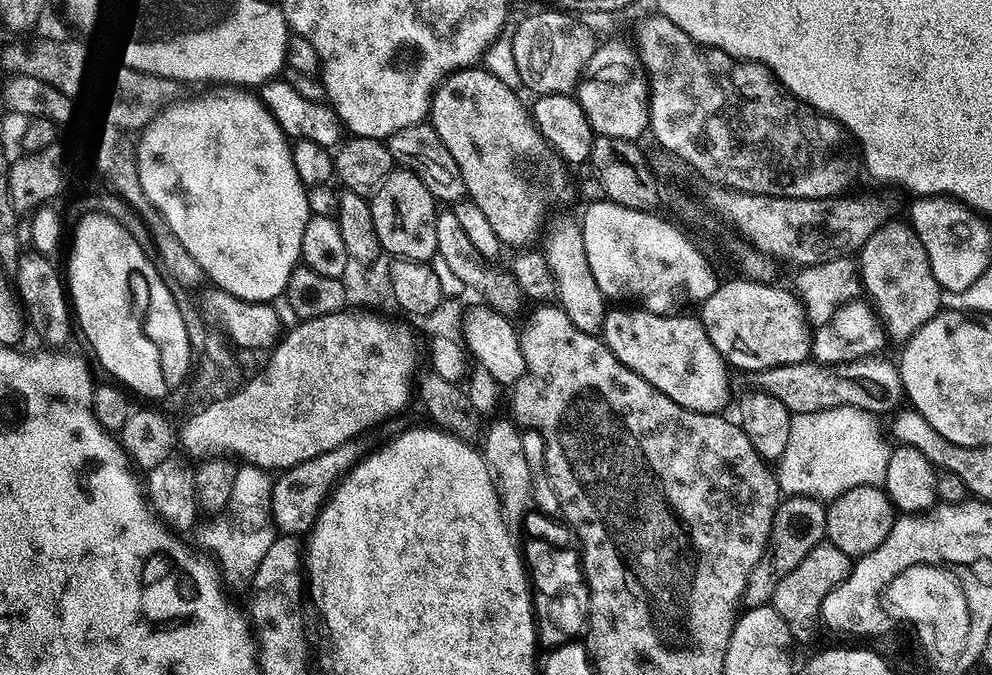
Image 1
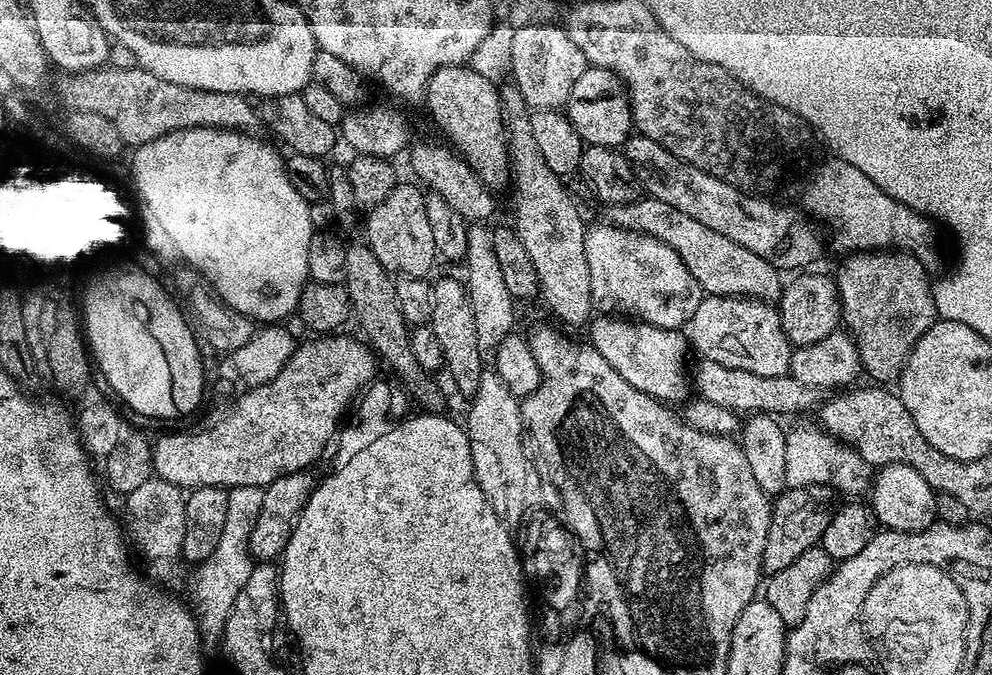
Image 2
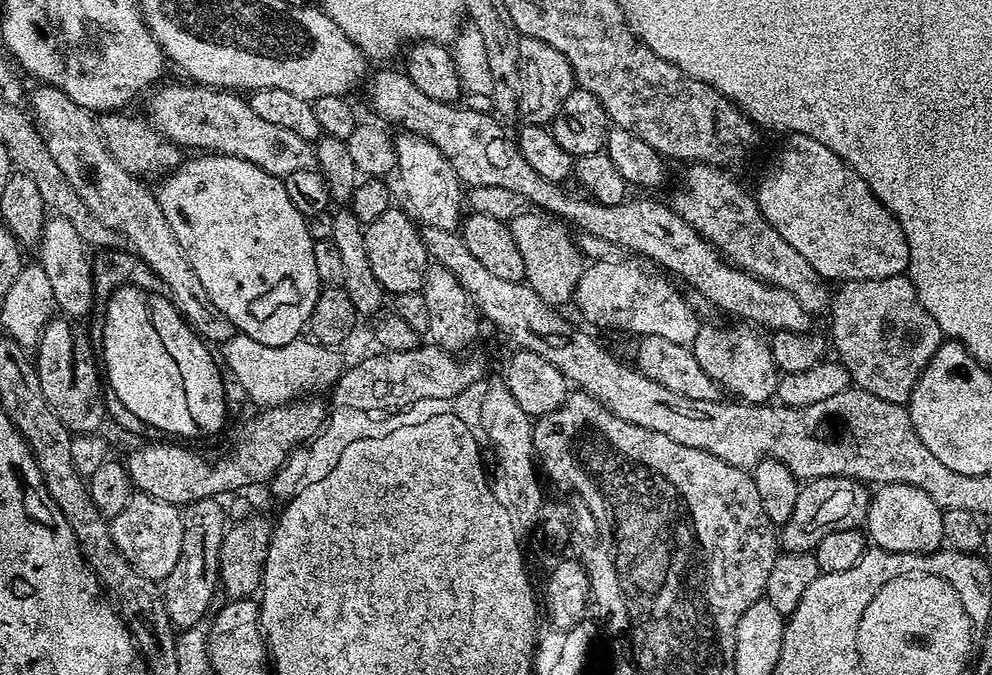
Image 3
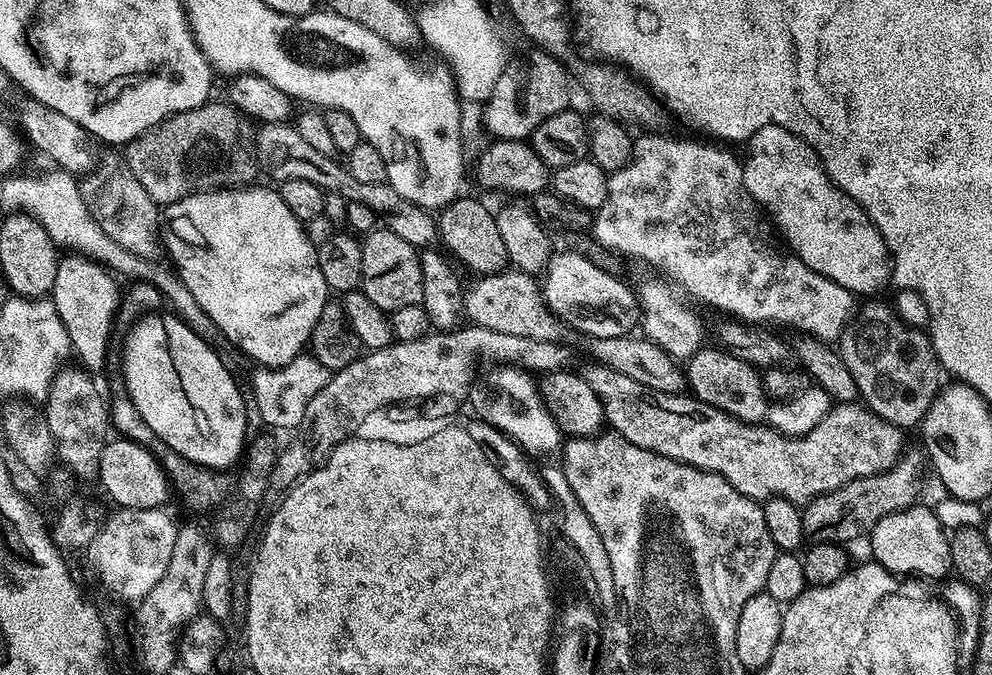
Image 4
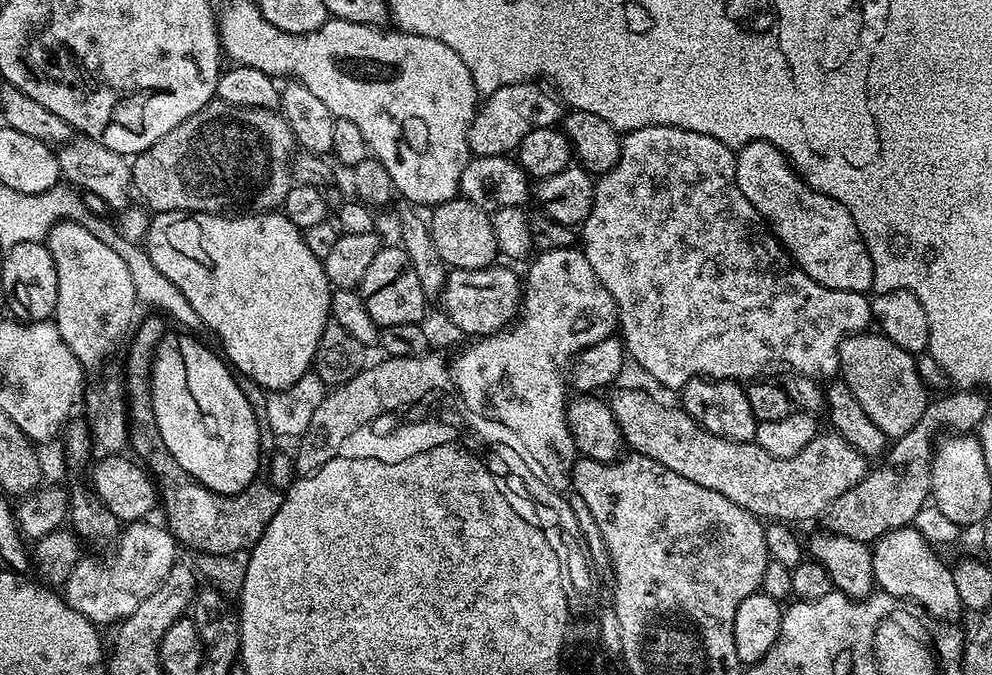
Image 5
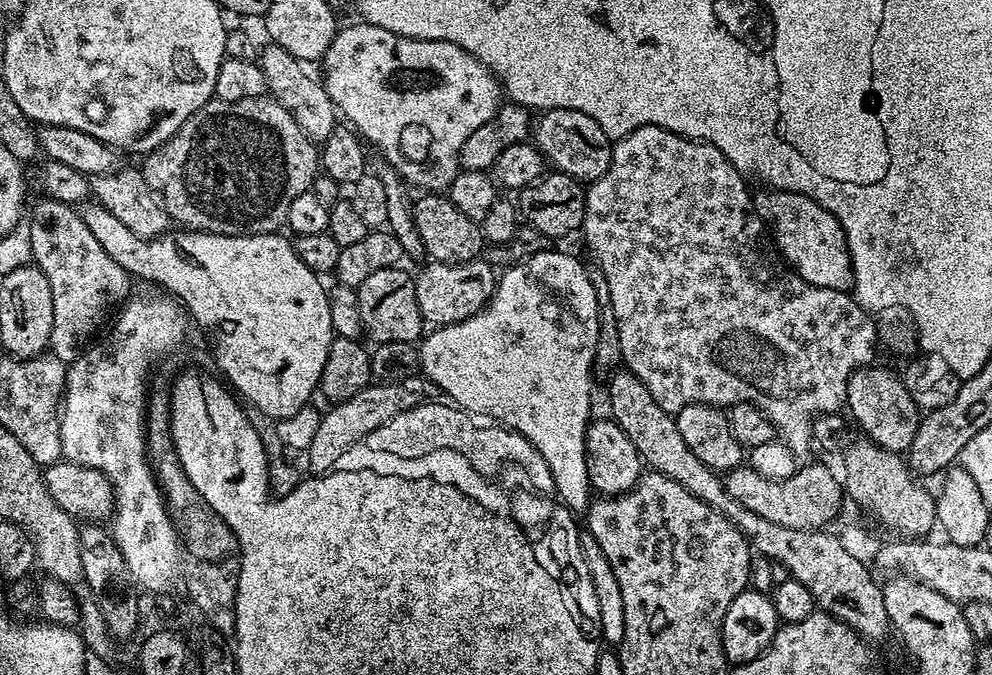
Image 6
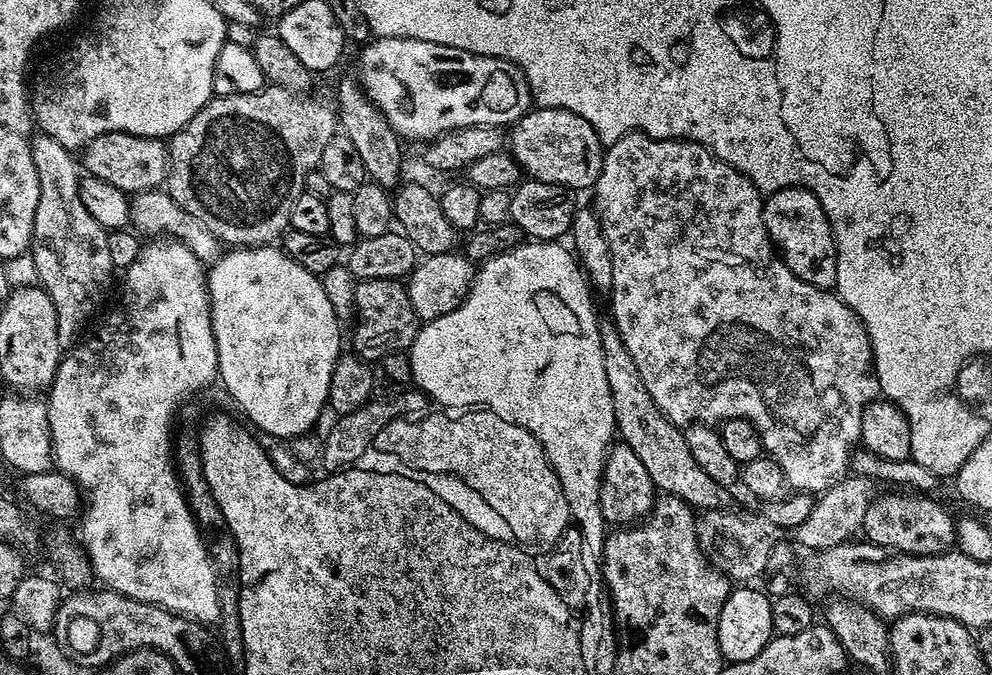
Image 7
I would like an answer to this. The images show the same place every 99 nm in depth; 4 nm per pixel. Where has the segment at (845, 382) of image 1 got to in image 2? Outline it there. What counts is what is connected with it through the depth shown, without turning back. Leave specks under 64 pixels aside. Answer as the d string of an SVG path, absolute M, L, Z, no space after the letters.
M701 359L699 363L700 365L697 368L695 365L694 368L694 388L695 391L696 388L700 391L697 392L699 399L714 402L714 406L722 406L737 414L769 413L780 418L783 412L808 412L821 403L821 389L802 386L802 382L798 382L790 374L763 376L750 374L750 370L734 370L713 360Z

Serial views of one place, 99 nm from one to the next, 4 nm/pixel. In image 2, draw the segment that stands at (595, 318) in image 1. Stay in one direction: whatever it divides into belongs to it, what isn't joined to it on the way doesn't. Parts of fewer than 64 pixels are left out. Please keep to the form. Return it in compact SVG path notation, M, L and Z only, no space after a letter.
M508 82L508 85L503 85L500 88L500 105L504 111L504 131L508 134L508 150L510 153L510 172L514 177L514 184L516 180L516 221L514 227L520 244L526 250L526 254L530 258L530 262L534 266L534 270L538 274L538 282L540 283L540 296L542 300L548 303L548 308L561 320L559 323L564 324L581 324L587 325L594 316L594 305L592 302L592 291L590 290L590 262L586 262L586 242L584 241L584 234L586 231L586 223L580 217L580 208L572 201L570 193L564 189L565 181L561 177L554 174L554 170L550 170L550 166L546 166L546 158L542 158L542 153L538 151L538 142L534 142L534 130L532 129L532 112L529 109L526 98L522 98L522 90L518 90L518 86L514 82Z

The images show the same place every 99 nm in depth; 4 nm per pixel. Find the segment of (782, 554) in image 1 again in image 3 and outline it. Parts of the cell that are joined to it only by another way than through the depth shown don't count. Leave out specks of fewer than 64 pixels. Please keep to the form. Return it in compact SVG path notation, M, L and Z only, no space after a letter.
M827 476L807 481L800 489L789 520L779 529L779 547L786 552L812 552L826 534L834 530L850 530L857 527L858 522L867 521L869 499L869 489L849 476Z

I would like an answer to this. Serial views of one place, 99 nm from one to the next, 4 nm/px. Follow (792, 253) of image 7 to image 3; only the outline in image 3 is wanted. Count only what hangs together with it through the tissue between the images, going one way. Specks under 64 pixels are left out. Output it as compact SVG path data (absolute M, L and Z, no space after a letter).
M799 134L789 135L787 139L772 176L766 177L760 189L754 192L756 205L770 226L774 226L826 282L884 279L907 273L908 243L902 226L892 212L882 206L864 179L838 154L834 154L834 150L822 146L822 142L814 142L814 138Z

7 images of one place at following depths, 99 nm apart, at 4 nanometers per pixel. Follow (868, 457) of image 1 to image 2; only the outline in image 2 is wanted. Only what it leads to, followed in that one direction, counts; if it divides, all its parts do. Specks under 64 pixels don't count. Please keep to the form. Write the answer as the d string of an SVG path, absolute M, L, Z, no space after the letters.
M790 428L786 435L786 480L788 488L805 488L812 485L826 485L835 491L842 491L856 498L869 491L874 479L874 470L860 456L859 452L842 442L837 442L823 429Z

